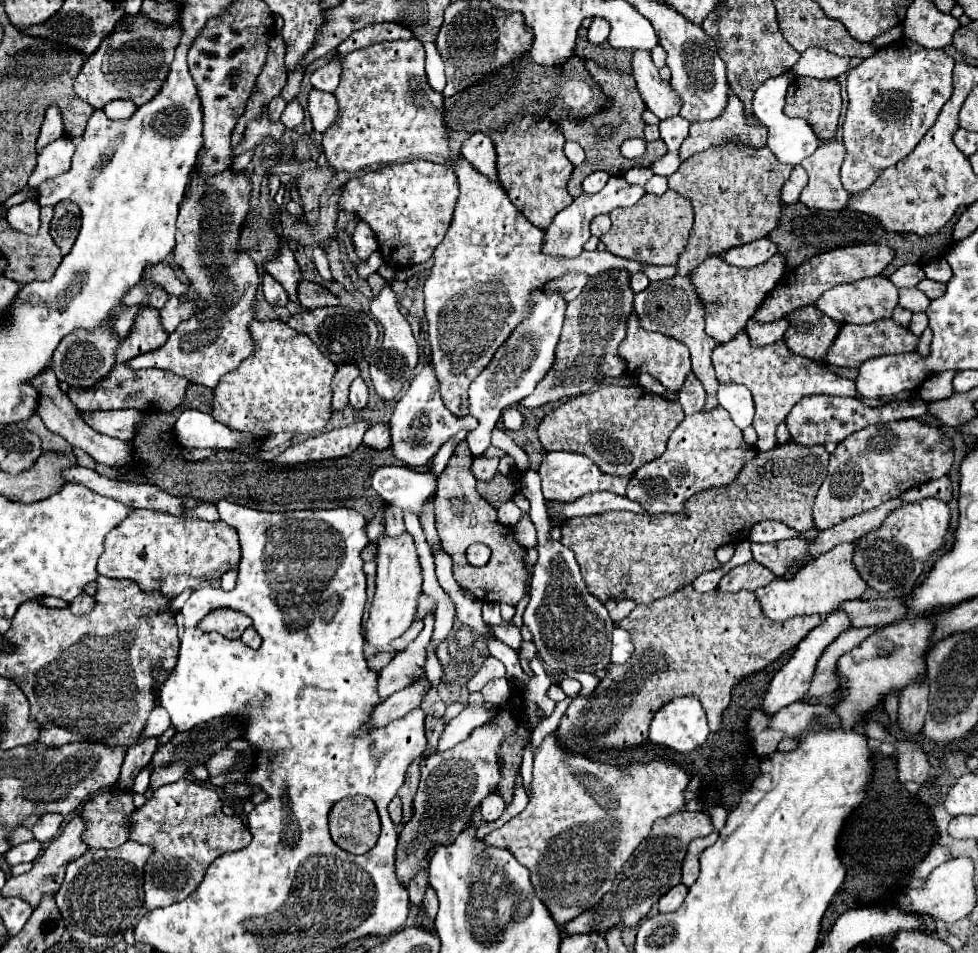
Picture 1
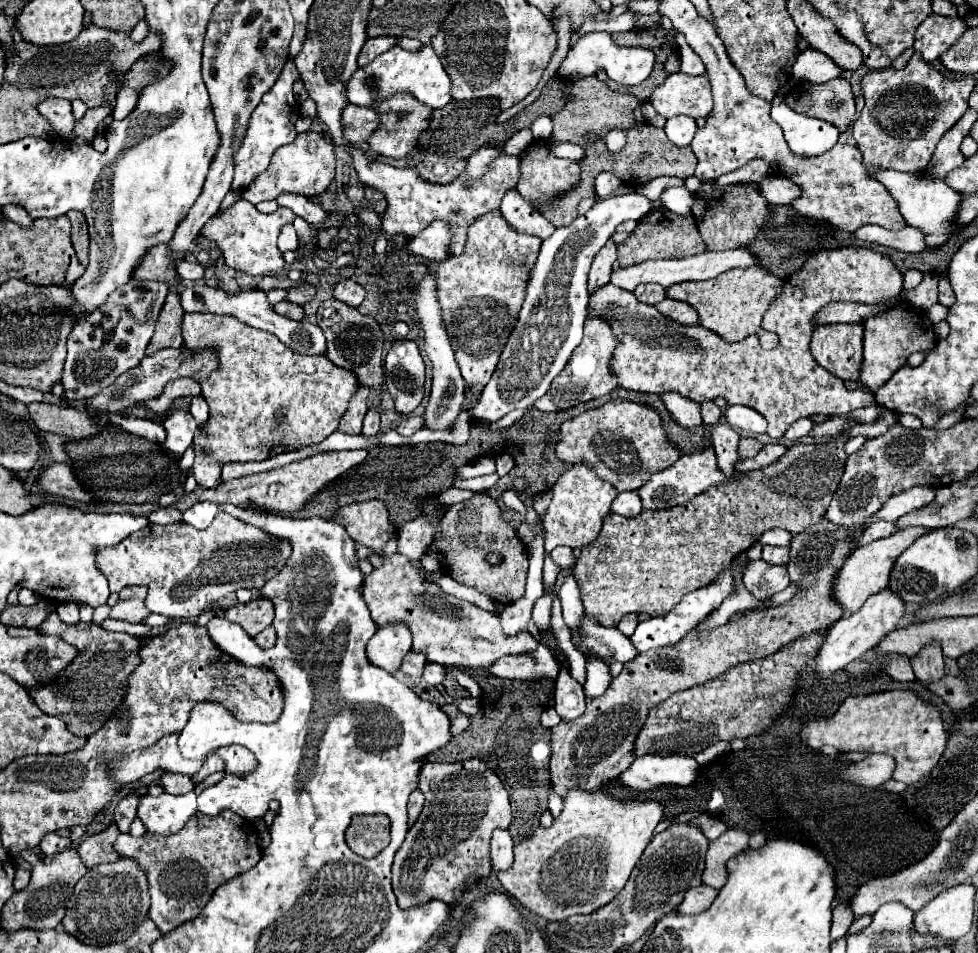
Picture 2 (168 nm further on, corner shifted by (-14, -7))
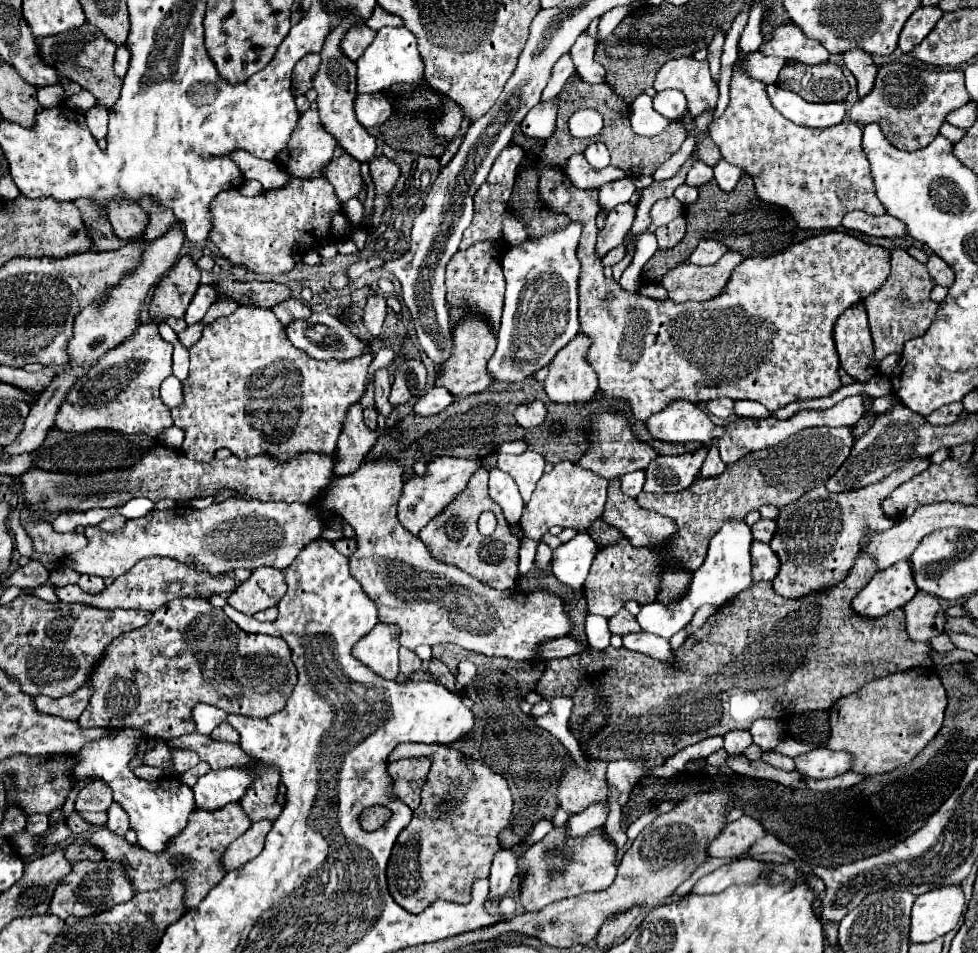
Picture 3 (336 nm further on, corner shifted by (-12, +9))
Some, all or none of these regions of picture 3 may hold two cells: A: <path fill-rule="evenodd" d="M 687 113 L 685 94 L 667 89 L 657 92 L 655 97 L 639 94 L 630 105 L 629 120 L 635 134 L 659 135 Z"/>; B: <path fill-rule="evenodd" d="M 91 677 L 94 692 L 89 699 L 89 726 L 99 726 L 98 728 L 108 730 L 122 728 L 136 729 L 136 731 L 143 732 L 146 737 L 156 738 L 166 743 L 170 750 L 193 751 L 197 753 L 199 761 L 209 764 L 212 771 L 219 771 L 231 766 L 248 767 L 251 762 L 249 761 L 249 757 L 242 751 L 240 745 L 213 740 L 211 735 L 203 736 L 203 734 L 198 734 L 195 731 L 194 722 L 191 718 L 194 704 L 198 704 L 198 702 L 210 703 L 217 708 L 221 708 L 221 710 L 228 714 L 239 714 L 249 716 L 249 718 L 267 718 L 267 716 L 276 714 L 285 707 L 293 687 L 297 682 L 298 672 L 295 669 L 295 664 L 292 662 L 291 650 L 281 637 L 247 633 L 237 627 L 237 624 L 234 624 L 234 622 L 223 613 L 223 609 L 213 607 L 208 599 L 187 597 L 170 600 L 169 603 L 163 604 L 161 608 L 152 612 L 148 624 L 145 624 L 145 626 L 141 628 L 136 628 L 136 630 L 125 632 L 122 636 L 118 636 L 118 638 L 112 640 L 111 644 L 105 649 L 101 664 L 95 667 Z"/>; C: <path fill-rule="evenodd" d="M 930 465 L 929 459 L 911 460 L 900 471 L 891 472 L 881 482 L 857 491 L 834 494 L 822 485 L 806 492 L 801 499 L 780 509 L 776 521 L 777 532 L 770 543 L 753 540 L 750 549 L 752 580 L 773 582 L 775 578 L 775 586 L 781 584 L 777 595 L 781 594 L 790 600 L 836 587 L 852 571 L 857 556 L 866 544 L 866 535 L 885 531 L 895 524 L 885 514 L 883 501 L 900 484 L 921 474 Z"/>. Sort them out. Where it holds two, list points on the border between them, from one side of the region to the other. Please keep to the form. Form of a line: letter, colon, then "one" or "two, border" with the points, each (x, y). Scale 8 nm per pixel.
A: two, border (652, 97), (652, 106), (672, 122)
B: two, border (194, 731), (177, 736), (161, 740)
C: two, border (769, 543), (768, 545), (773, 550), (780, 564), (775, 578)

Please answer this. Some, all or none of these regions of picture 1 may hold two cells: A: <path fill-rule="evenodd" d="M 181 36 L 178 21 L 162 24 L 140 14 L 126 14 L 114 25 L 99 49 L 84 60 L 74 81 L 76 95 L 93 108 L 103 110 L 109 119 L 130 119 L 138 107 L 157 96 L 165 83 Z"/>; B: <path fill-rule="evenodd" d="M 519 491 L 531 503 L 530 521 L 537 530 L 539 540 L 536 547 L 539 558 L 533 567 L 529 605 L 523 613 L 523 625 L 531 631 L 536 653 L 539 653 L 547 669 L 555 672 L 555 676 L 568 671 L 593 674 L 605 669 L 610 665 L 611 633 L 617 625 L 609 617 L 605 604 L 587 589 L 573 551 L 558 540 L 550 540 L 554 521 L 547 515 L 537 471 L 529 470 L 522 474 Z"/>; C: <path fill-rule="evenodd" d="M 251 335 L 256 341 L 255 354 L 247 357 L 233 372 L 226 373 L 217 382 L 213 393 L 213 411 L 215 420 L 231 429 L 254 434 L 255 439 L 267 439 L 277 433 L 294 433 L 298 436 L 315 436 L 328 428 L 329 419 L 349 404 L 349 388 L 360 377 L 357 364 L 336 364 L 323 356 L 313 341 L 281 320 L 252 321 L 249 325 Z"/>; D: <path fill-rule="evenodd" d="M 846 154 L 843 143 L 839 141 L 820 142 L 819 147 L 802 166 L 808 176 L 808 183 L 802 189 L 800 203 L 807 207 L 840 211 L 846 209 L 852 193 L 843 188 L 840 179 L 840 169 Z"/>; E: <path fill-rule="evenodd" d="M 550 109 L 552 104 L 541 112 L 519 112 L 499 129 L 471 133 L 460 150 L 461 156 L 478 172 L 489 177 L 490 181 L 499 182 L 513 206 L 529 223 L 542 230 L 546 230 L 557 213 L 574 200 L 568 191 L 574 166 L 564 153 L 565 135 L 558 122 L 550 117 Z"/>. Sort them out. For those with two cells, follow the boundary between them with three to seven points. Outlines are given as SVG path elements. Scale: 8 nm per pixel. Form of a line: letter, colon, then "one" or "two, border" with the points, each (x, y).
A: two, border (137, 108), (130, 100), (116, 99), (109, 101), (101, 109)
B: one
C: two, border (336, 364), (336, 370), (330, 383), (332, 391), (331, 409), (333, 412)
D: one
E: two, border (485, 133), (494, 148), (496, 177), (498, 181)

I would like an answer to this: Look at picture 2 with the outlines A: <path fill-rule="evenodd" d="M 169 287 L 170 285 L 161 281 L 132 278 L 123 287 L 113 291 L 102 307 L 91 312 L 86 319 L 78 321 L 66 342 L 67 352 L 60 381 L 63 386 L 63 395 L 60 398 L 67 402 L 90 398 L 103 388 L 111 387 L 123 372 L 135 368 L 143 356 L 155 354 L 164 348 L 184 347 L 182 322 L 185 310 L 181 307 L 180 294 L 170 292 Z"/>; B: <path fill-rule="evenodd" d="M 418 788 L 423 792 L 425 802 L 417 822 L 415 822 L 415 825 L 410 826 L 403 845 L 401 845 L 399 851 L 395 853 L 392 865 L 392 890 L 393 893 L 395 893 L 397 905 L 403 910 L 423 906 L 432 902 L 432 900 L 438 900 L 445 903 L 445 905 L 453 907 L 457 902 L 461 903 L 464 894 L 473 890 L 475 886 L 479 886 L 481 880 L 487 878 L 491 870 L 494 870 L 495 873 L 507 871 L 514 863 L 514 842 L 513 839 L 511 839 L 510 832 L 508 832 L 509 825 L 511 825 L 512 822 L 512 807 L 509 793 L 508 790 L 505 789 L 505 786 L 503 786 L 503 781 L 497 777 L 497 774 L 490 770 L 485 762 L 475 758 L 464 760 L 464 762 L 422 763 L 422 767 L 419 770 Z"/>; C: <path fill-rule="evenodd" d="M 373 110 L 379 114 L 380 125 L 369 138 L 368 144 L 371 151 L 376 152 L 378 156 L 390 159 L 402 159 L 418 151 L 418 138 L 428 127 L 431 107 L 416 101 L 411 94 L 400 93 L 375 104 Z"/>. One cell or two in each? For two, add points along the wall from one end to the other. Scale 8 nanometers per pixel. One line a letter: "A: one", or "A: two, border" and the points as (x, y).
A: two, border (169, 292), (166, 294), (164, 304), (158, 312), (153, 333), (145, 348), (146, 354)
B: two, border (507, 829), (497, 828), (491, 834), (488, 857), (492, 869)
C: one

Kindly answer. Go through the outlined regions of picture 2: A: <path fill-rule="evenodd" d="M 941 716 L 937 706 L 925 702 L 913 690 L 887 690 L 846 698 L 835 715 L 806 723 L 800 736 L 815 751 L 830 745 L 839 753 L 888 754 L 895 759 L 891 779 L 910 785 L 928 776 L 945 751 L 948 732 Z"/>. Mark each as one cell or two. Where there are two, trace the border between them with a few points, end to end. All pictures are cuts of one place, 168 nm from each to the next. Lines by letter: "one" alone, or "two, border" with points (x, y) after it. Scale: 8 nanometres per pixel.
A: one

